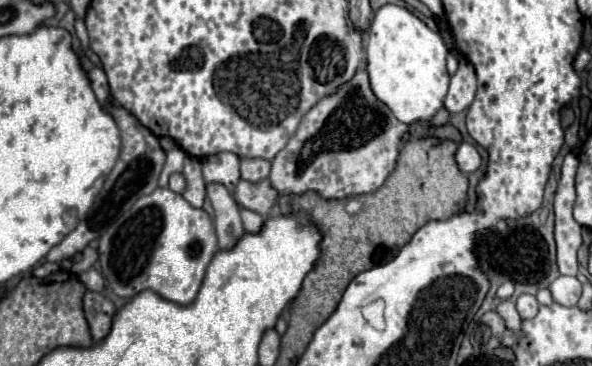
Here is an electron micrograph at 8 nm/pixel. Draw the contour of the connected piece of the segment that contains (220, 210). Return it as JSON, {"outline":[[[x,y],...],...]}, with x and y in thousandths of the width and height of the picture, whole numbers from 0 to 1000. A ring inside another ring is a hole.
{"outline":[[[353,500],[350,538],[353,538],[360,577],[363,577],[363,620],[367,620],[370,675],[387,680],[410,642],[404,566],[400,566],[394,533],[387,527],[387,516],[373,500]]]}

